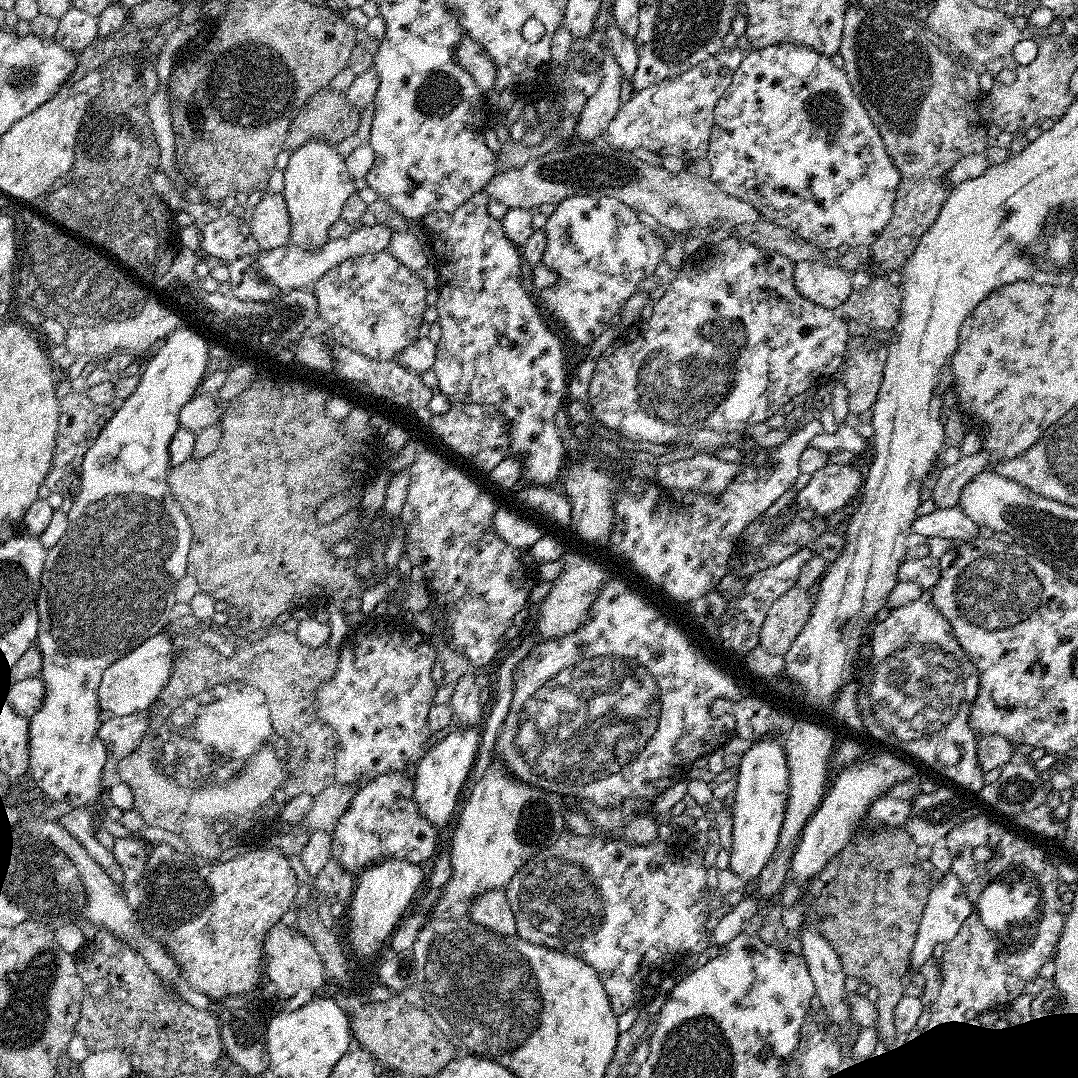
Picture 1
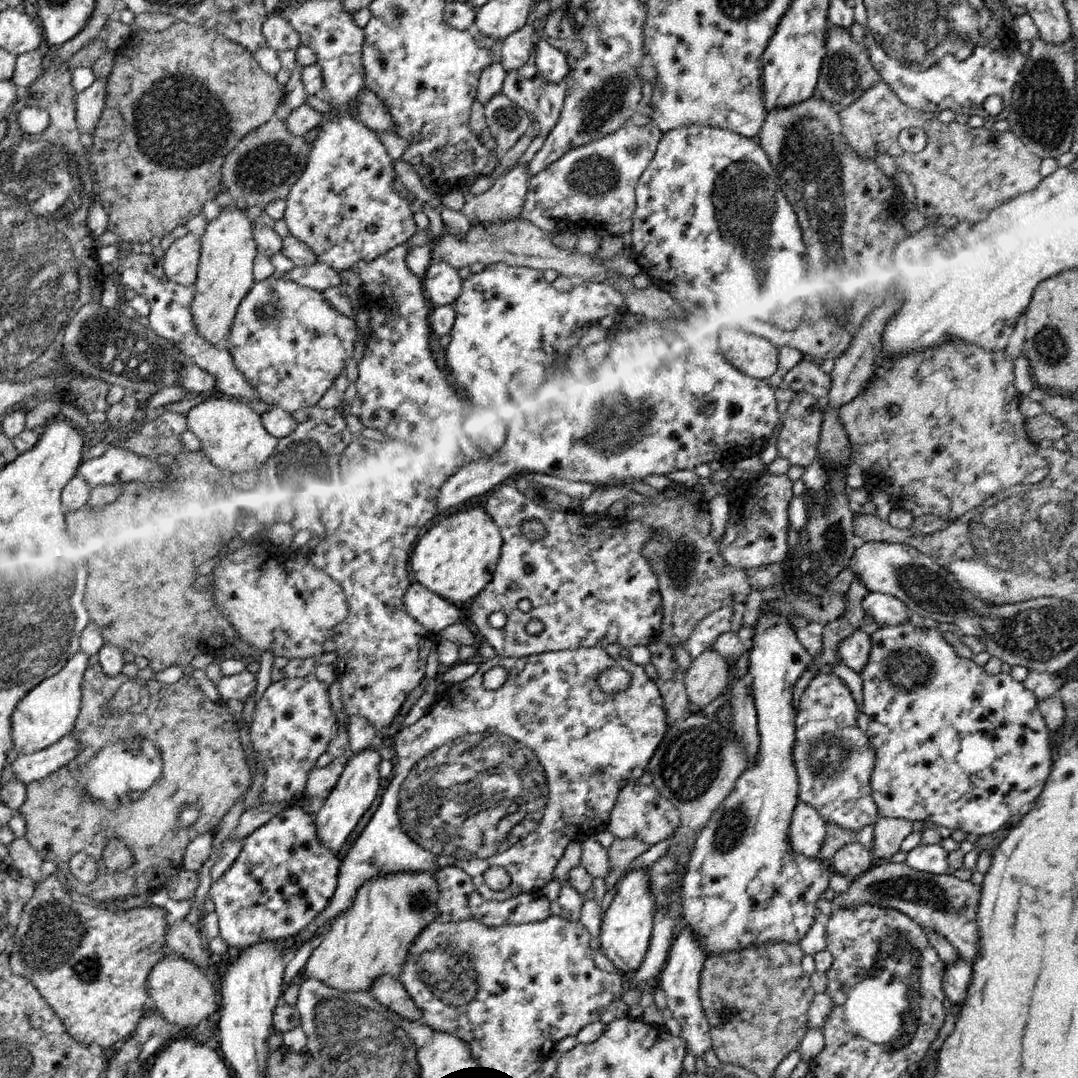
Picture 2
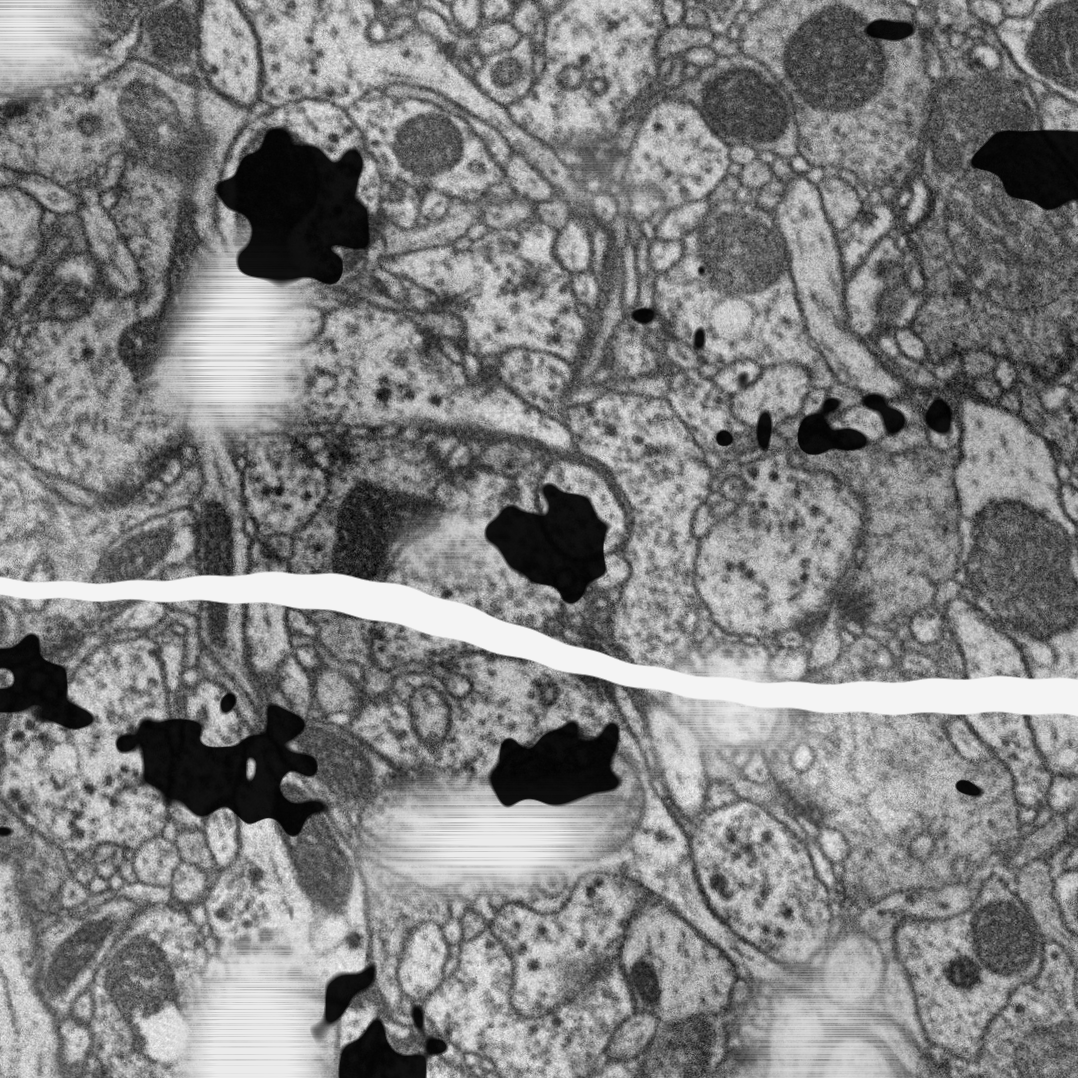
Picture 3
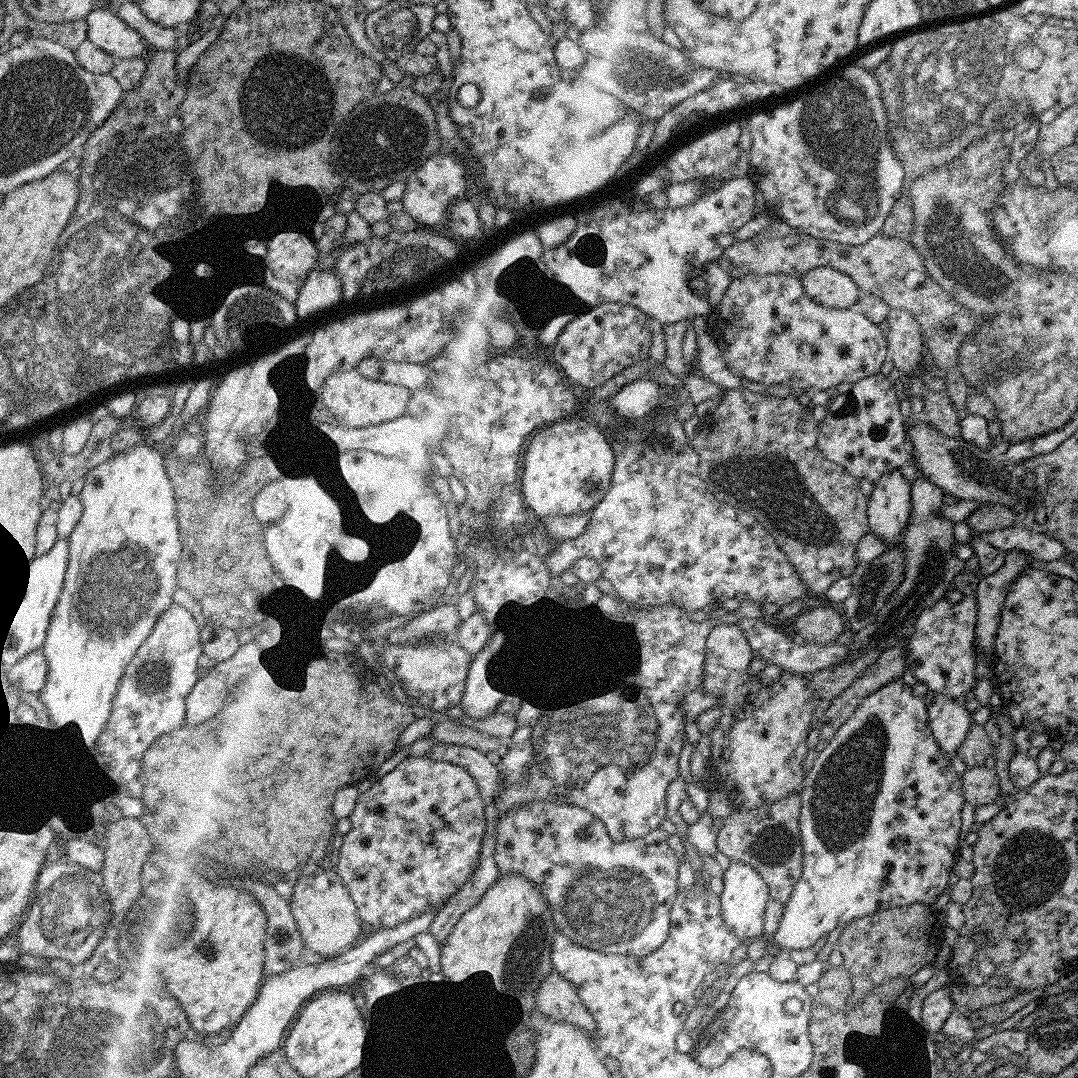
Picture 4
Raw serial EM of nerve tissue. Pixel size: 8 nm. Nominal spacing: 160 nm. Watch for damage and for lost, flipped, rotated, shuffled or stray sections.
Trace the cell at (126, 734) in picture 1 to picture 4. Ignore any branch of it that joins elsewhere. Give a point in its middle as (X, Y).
(206, 701)

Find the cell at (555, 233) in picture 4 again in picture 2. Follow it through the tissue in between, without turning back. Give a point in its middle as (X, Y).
(442, 282)

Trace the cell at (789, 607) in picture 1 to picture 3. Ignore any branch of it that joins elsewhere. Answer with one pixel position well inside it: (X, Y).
(333, 692)

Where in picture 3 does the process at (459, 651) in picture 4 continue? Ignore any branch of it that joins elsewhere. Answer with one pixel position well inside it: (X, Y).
(789, 666)

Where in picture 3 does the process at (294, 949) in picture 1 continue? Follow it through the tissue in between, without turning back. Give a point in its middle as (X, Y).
(852, 970)

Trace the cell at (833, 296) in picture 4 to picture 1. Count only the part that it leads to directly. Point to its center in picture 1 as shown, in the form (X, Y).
(828, 286)

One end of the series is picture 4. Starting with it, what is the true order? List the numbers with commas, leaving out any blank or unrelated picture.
4, 3, 2, 1

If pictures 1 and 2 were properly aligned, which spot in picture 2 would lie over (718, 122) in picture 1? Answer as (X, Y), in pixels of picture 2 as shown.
(637, 192)

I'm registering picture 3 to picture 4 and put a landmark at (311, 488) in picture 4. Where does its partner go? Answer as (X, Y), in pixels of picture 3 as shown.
(824, 488)

